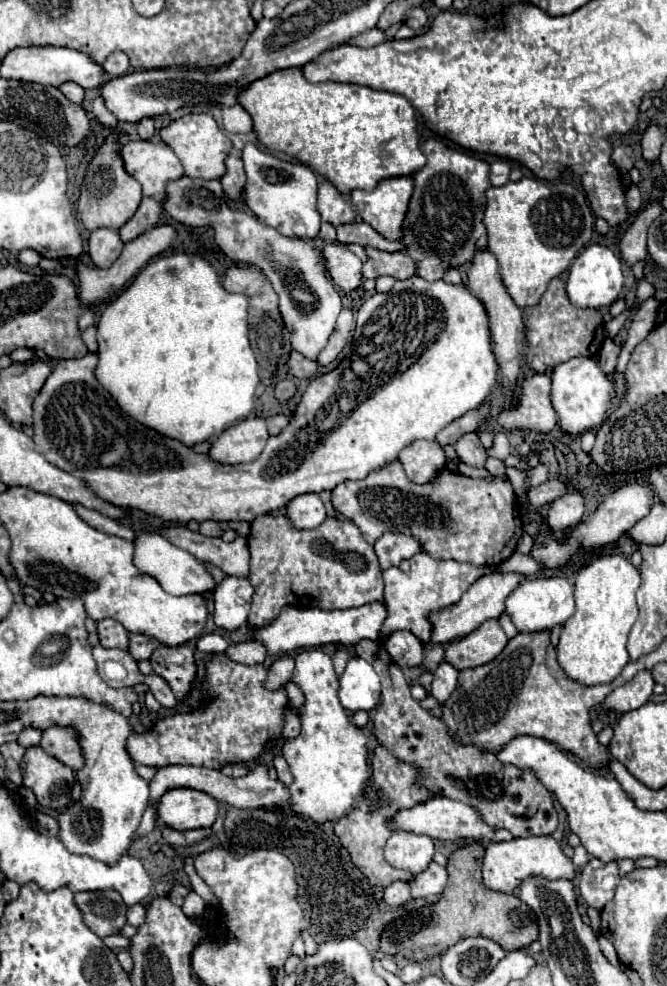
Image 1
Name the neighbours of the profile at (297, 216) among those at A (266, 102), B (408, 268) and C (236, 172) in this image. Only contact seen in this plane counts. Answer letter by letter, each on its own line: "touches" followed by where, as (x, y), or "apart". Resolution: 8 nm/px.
A: touches (308, 166)
B: apart
C: touches (244, 172)

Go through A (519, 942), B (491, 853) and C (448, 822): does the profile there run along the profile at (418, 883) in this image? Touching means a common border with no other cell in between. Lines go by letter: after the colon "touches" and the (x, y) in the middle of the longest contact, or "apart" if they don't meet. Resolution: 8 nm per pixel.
A: touches (446, 882)
B: apart
C: apart

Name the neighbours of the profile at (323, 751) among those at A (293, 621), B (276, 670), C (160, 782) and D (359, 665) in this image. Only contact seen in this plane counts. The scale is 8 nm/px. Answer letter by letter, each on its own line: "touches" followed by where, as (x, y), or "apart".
A: touches (311, 647)
B: touches (293, 668)
C: touches (291, 799)
D: touches (338, 696)

